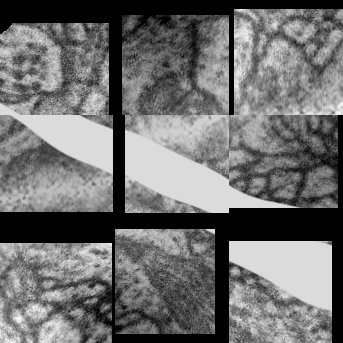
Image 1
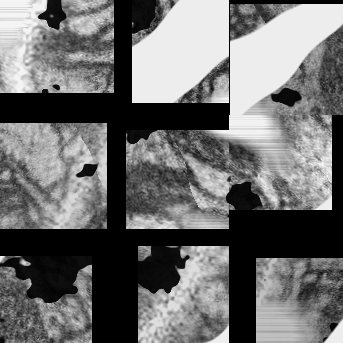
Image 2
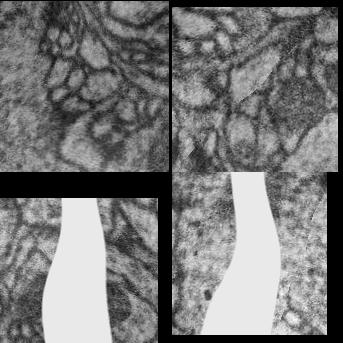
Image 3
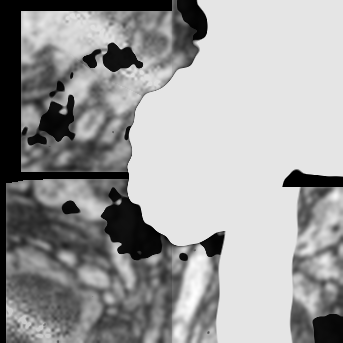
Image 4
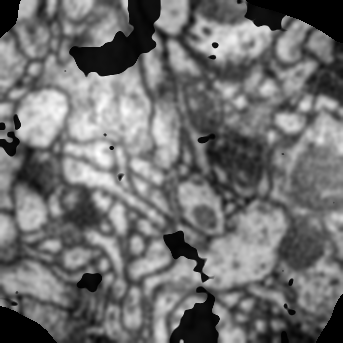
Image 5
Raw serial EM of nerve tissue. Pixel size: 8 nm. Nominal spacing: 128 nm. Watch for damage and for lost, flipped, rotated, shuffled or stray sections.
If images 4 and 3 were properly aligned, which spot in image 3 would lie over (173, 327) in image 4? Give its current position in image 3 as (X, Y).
(197, 112)

